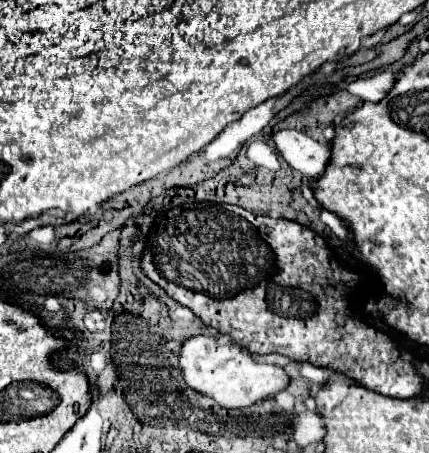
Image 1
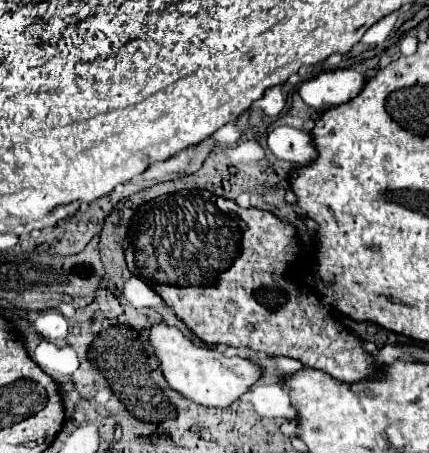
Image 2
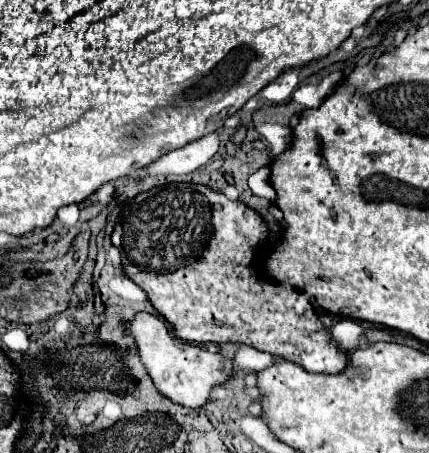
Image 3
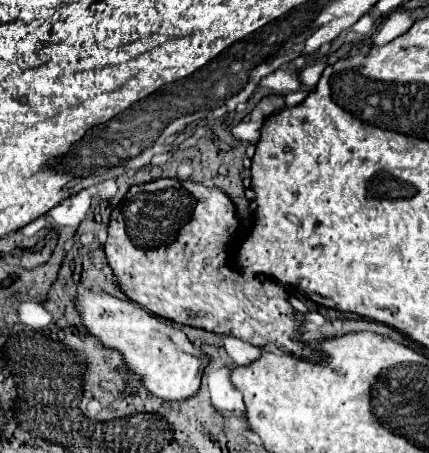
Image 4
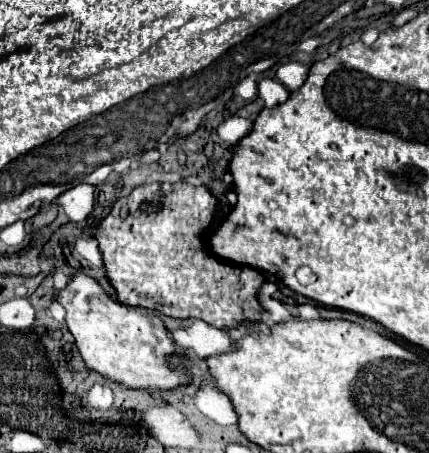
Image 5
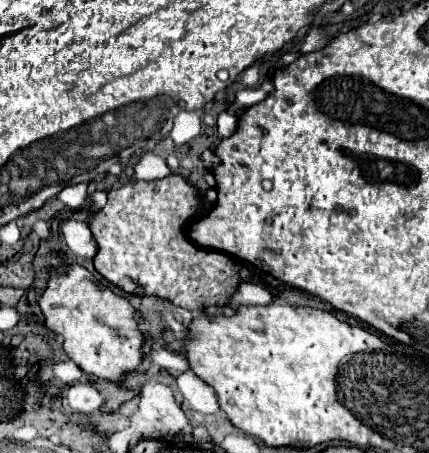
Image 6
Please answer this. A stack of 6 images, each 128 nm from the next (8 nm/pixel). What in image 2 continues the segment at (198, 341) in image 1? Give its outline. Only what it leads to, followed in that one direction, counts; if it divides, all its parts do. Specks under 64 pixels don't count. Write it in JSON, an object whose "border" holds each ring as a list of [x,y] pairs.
{"border":[[[166,324],[152,326],[150,344],[156,350],[156,358],[160,360],[162,374],[168,384],[188,400],[202,406],[226,408],[262,378],[262,368],[252,360],[244,360],[240,356],[224,356],[212,346],[192,342],[178,328],[170,328]]]}

